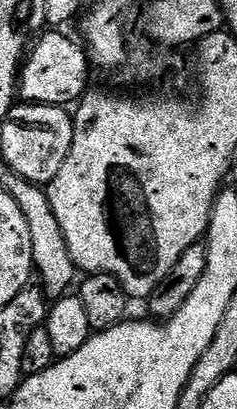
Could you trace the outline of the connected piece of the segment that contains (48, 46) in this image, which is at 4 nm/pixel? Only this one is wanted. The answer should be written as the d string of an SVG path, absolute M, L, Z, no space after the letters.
M44 32L35 39L20 72L18 94L24 102L37 102L43 106L65 108L79 103L89 89L90 54L79 41L77 42L72 38L67 38L64 32Z

